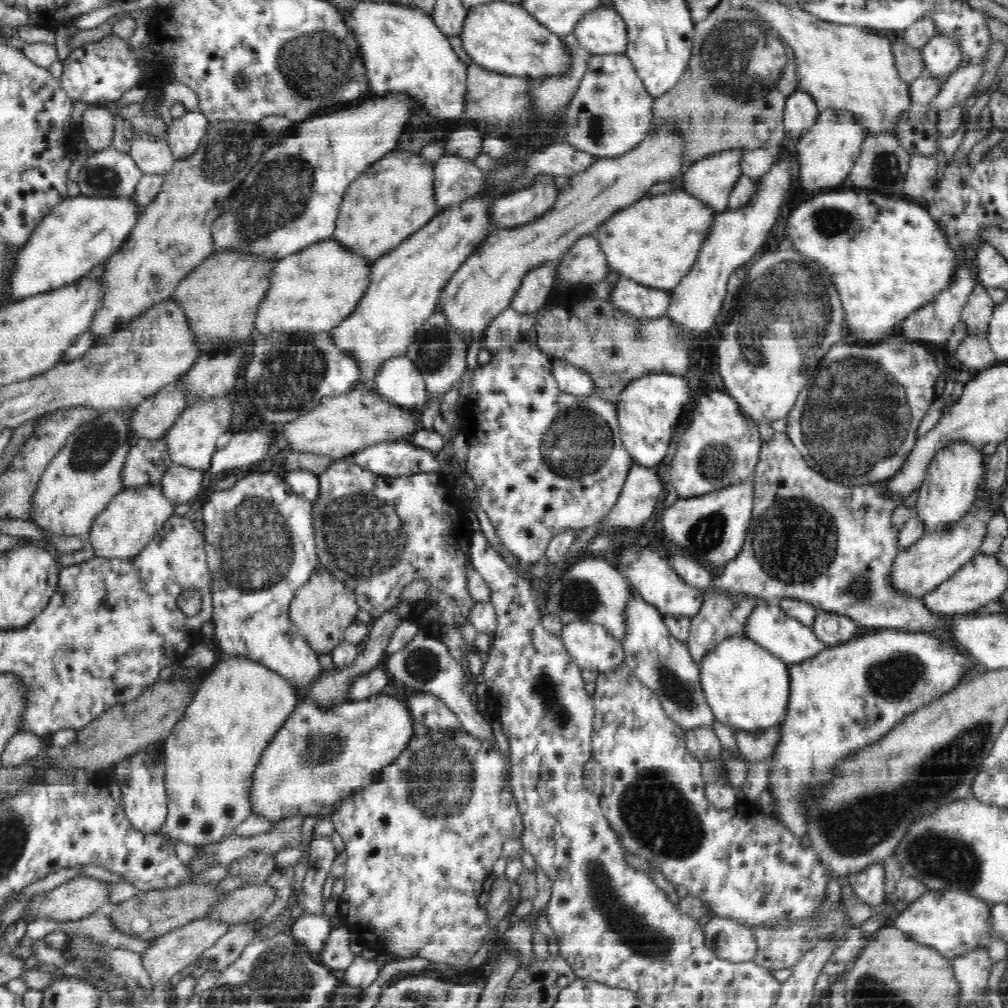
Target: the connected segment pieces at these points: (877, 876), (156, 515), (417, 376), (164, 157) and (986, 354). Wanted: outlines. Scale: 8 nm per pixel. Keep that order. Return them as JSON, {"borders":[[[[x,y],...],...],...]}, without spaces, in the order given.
{"borders":[[[[879,861],[858,873],[847,876],[858,902],[864,902],[868,906],[883,905],[886,902],[884,870],[884,862]]],[[[160,483],[138,490],[122,488],[91,526],[90,542],[96,552],[96,558],[126,561],[136,558],[147,544],[155,539],[163,524],[174,515],[174,508],[176,505],[164,497]]],[[[407,354],[388,360],[376,374],[374,384],[384,402],[393,406],[416,409],[427,402],[424,378]]],[[[135,135],[129,155],[138,169],[148,175],[162,175],[172,170],[176,160],[165,137]]],[[[968,335],[953,354],[955,361],[977,371],[999,363],[986,336]]]]}

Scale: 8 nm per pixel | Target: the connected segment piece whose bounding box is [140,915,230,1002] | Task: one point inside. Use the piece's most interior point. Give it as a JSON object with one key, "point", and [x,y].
{"point":[168,954]}

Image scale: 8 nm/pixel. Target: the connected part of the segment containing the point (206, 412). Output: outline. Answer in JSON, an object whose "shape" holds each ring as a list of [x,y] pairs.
{"shape":[[[227,394],[213,399],[198,399],[186,407],[165,434],[165,450],[173,466],[188,467],[189,470],[206,471],[217,451],[216,440],[222,436],[232,422],[232,402]]]}

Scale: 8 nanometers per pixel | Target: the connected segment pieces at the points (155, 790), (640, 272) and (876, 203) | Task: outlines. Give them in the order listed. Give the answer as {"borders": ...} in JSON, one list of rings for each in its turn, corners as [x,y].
{"borders":[[[[163,741],[149,744],[142,751],[127,756],[116,768],[113,774],[121,790],[121,805],[132,827],[141,834],[162,833],[163,824],[167,820],[167,792],[165,789],[165,761]]],[[[684,190],[644,195],[607,218],[593,236],[607,256],[610,270],[641,285],[670,292],[690,272],[716,210]]],[[[847,186],[802,200],[789,213],[784,234],[792,240],[796,252],[822,264],[831,273],[853,334],[844,342],[852,344],[878,340],[878,334],[902,323],[908,315],[935,300],[940,292],[948,290],[958,274],[958,256],[948,245],[947,234],[920,201],[892,199]]]]}

